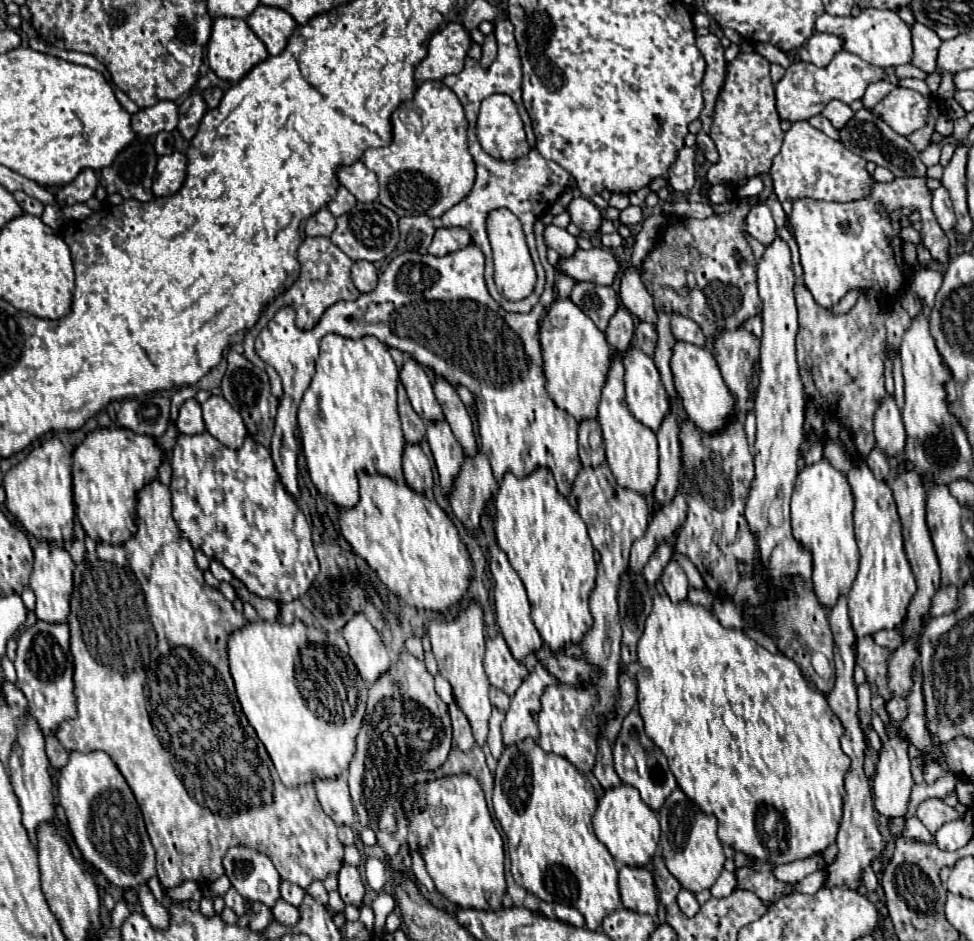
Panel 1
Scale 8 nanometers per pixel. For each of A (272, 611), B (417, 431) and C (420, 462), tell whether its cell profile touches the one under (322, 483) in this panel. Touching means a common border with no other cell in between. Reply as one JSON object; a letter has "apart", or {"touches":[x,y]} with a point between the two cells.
{"A":"apart","B":{"touches":[398,413]},"C":{"touches":[401,464]}}

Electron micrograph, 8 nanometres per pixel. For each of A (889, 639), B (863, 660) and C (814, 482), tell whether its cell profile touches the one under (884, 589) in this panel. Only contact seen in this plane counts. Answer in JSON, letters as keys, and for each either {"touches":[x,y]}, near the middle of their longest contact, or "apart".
{"A":{"touches":[886,629]},"B":{"touches":[865,635]},"C":{"touches":[854,531]}}

